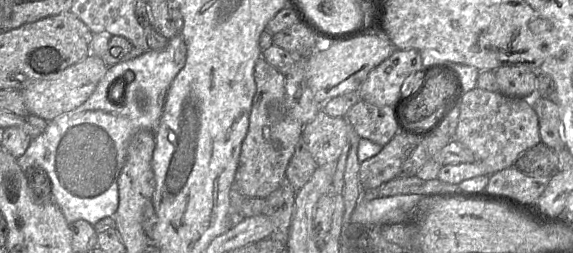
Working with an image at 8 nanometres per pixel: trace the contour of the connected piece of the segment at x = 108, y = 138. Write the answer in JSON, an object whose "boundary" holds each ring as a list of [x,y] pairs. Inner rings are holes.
{"boundary":[[[178,35],[169,40],[164,50],[147,50],[134,59],[109,66],[82,105],[48,122],[45,131],[30,140],[18,163],[24,172],[31,166],[45,170],[51,180],[53,201],[68,225],[77,220],[95,225],[105,217],[113,217],[119,204],[118,178],[128,144],[141,130],[155,134],[171,83],[184,67],[186,58],[186,44]]]}

